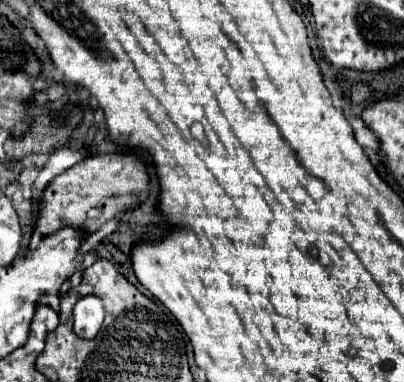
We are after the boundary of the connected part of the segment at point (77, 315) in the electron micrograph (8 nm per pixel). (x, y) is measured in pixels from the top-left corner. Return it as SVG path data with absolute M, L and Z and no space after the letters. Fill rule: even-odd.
M87 295L75 304L73 309L73 330L80 338L94 339L100 331L105 318L105 311L100 298Z

